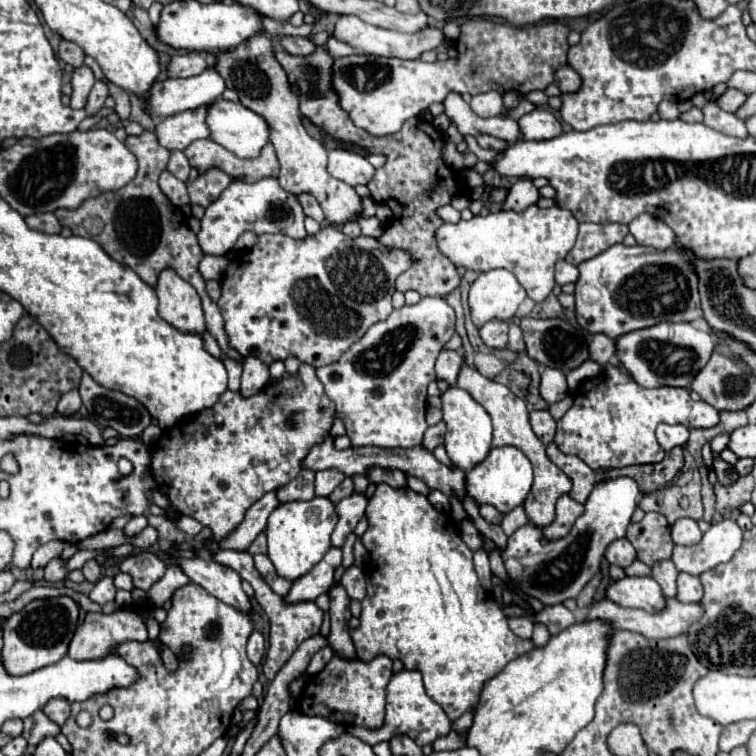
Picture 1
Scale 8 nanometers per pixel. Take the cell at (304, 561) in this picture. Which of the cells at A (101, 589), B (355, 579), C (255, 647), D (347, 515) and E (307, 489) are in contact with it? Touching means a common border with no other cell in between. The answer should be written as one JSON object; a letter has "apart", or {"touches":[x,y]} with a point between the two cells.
{"A":"apart","B":"apart","C":"apart","D":{"touches":[334,525]},"E":{"touches":[297,500]}}

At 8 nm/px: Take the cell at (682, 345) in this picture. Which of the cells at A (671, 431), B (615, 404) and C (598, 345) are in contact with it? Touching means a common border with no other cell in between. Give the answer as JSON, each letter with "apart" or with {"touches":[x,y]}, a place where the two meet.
{"A":"apart","B":{"touches":[645,386]},"C":{"touches":[616,350]}}

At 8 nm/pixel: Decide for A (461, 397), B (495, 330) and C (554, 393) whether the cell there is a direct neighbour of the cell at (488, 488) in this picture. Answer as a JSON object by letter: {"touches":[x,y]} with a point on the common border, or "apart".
{"A":{"touches":[481,460]},"B":"apart","C":"apart"}

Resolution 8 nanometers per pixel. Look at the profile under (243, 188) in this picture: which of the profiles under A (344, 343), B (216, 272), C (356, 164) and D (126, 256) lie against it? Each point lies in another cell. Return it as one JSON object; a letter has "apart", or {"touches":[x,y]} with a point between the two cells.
{"A":{"touches":[284,234]},"B":{"touches":[216,254]},"C":"apart","D":{"touches":[200,245]}}

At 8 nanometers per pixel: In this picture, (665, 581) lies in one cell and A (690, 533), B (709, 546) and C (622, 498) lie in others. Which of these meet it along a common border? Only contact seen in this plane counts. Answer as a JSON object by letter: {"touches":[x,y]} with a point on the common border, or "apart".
{"A":"apart","B":{"touches":[674,564]},"C":"apart"}

